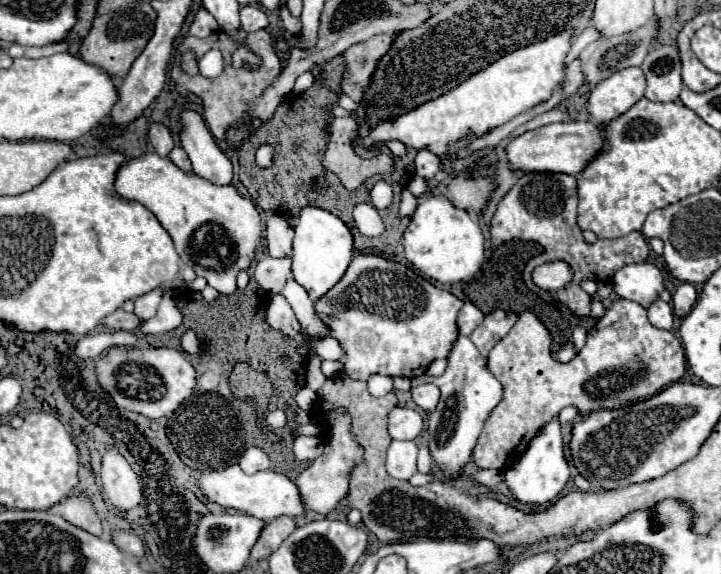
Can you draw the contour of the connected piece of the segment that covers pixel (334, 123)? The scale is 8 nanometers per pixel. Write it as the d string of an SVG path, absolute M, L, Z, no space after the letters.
M347 115L343 119L329 121L329 125L327 125L329 141L327 141L327 151L325 151L325 159L323 159L325 169L333 171L341 179L341 183L347 191L355 191L369 177L391 173L393 159L389 155L375 155L375 157L363 159L363 157L355 155L349 139L345 139L341 143L341 121L355 121L355 119L351 115Z

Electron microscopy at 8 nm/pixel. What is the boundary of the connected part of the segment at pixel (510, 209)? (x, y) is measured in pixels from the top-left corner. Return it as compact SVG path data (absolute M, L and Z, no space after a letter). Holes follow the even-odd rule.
M527 173L523 175L499 201L495 215L489 225L489 233L493 241L535 241L545 251L527 263L523 271L523 280L526 287L538 295L545 302L558 302L567 305L575 315L587 317L591 311L591 299L583 289L579 289L581 279L593 281L607 281L615 275L621 267L629 263L643 263L649 255L649 245L639 231L633 231L619 239L597 239L593 245L587 243L581 235L577 225L577 193L575 193L577 179L563 173ZM550 261L565 261L573 269L571 283L562 290L545 292L539 289L531 279L532 271L536 266Z

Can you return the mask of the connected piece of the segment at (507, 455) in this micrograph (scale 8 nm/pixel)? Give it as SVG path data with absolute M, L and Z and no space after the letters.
M625 299L613 301L613 305L605 311L605 315L597 321L597 325L587 333L587 341L583 349L569 363L559 363L557 359L553 359L551 333L529 311L521 313L519 321L511 327L511 331L491 349L487 361L491 373L495 373L499 381L503 381L505 393L503 393L503 401L493 409L491 417L485 421L483 433L479 435L477 445L473 449L473 461L481 469L497 469L497 471L509 469L527 449L535 433L551 419L555 419L563 407L573 405L581 413L591 413L597 409L617 409L627 403L645 401L653 397L667 385L679 381L685 373L685 351L679 337L675 337L675 333L671 331L653 327L647 321L647 311L639 303Z

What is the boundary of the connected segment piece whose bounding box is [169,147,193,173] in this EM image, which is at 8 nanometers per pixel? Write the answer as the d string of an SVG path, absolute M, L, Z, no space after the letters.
M175 147L175 149L171 151L169 159L171 159L181 171L185 171L185 173L193 173L193 169L191 169L191 161L189 161L187 153L185 153L181 147Z

